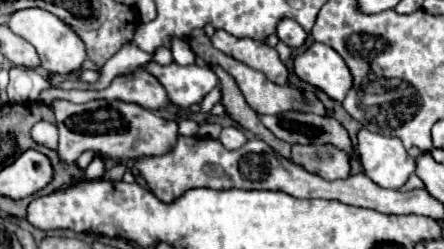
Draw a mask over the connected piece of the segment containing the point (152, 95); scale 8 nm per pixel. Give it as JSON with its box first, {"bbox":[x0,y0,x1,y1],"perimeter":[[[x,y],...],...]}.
{"bbox":[38,70,168,110],"perimeter":[[[136,70],[130,76],[118,76],[114,82],[102,90],[102,92],[82,92],[82,90],[44,90],[38,100],[46,106],[52,104],[52,100],[62,98],[68,102],[90,102],[90,100],[122,100],[122,102],[134,102],[148,110],[162,110],[168,104],[166,90],[162,84],[150,76],[146,70]]]}

